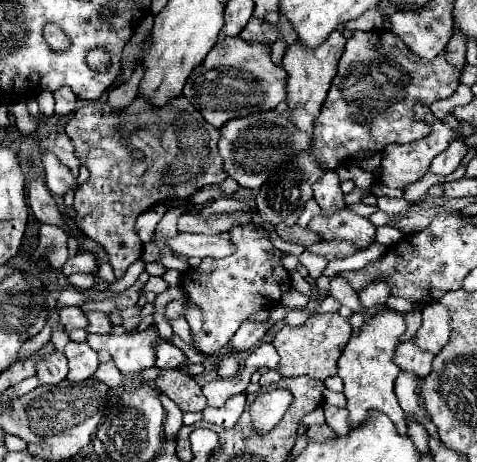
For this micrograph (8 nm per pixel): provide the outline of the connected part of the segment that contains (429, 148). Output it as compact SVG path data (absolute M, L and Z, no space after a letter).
M417 102L415 104L415 120L417 122L425 122L431 126L431 132L429 136L421 138L421 140L415 140L411 144L387 144L383 148L383 176L379 174L379 182L383 182L385 186L389 188L405 188L409 184L413 184L415 180L423 178L427 172L429 172L429 164L431 160L441 154L443 150L447 150L451 138L455 138L455 134L451 134L451 130L447 130L447 126L443 126L443 122L439 118L435 118L431 112L429 112L429 106Z

